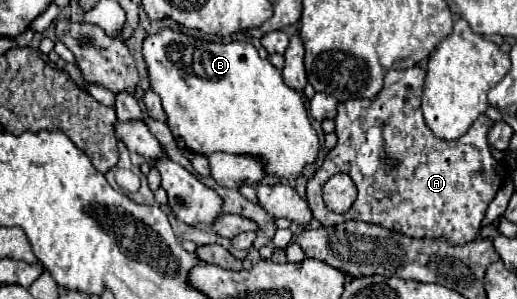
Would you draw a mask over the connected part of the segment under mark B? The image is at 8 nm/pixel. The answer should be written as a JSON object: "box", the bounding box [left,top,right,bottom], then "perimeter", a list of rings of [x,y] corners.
{"box":[142,30,320,180],"perimeter":[[[162,30],[160,34],[148,36],[144,40],[142,54],[148,66],[150,88],[162,98],[168,128],[172,130],[174,138],[184,140],[188,150],[194,154],[228,152],[258,156],[268,176],[284,180],[300,178],[304,166],[316,162],[320,140],[308,120],[302,94],[286,86],[282,72],[270,60],[262,60],[250,42],[206,42],[194,40],[174,30]]]}

